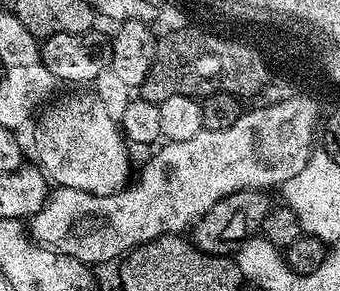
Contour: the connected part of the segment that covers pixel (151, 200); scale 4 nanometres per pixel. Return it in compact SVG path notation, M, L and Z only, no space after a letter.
M305 100L283 104L270 101L267 107L243 110L242 116L233 125L228 125L228 129L204 129L196 133L192 141L163 142L157 148L158 155L152 156L143 165L142 172L139 175L137 172L133 182L113 195L93 195L80 189L54 187L44 206L29 220L28 234L39 247L59 251L87 265L121 260L126 252L148 241L161 239L164 235L189 232L198 218L208 213L208 209L212 209L212 205L219 203L226 195L237 191L266 191L270 187L278 189L283 183L292 181L292 177L296 177L296 173L308 165L316 150L316 142L310 137L313 125L314 107Z

